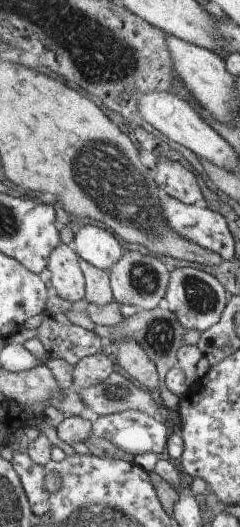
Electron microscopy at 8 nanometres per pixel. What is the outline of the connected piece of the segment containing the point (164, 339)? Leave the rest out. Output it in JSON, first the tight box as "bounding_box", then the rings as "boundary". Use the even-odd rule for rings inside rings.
{"bounding_box":[96,304,186,382],"boundary":[[[162,304],[150,310],[141,309],[133,316],[120,321],[120,324],[116,324],[116,326],[106,328],[98,326],[96,332],[98,332],[98,336],[101,336],[103,340],[112,345],[114,345],[116,341],[122,340],[122,338],[132,338],[132,340],[148,354],[148,358],[156,364],[156,368],[160,370],[160,380],[164,382],[164,376],[168,374],[168,371],[173,366],[178,365],[177,352],[184,344],[186,331],[182,328],[180,322],[178,322],[176,314]]]}

